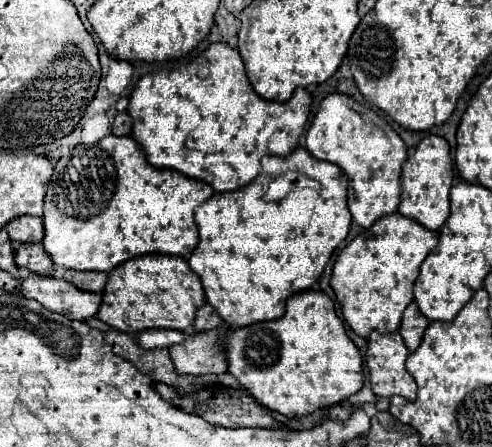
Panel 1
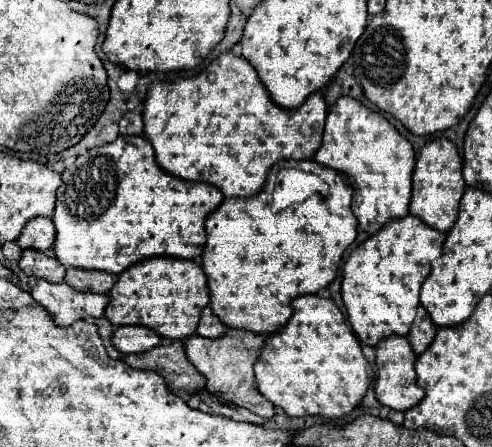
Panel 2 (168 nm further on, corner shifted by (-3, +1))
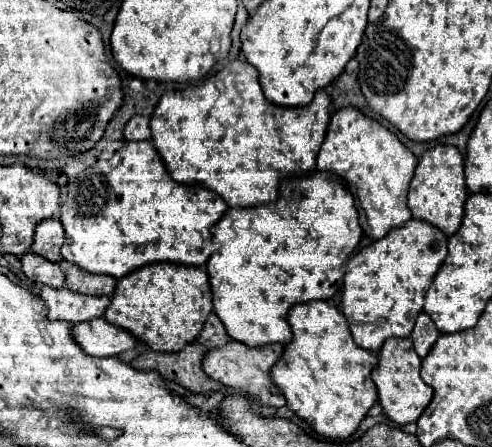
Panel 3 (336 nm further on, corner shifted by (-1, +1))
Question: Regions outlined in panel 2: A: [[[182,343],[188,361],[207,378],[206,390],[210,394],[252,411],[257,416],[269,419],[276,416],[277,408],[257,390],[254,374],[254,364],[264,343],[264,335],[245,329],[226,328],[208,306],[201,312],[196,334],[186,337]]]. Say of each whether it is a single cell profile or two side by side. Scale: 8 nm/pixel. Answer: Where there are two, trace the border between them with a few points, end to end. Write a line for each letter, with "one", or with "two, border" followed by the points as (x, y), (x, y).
A: two, border (226, 328), (222, 334), (213, 338), (195, 334)

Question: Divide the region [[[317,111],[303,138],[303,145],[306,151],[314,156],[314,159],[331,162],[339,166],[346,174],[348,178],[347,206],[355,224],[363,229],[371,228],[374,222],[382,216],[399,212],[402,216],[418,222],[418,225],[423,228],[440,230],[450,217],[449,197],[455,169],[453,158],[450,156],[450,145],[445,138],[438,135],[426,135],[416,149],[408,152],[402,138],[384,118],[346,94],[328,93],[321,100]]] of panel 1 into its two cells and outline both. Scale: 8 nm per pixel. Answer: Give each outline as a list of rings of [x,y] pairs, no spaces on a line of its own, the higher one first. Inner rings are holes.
[[[328,93],[317,111],[303,138],[303,145],[314,159],[331,162],[346,174],[347,206],[352,221],[367,229],[382,216],[398,212],[402,193],[401,172],[410,155],[402,138],[376,111],[346,94]]]
[[[426,135],[410,152],[401,172],[401,204],[399,214],[410,218],[428,230],[439,231],[450,217],[450,190],[453,185],[454,161],[450,145],[438,135]]]

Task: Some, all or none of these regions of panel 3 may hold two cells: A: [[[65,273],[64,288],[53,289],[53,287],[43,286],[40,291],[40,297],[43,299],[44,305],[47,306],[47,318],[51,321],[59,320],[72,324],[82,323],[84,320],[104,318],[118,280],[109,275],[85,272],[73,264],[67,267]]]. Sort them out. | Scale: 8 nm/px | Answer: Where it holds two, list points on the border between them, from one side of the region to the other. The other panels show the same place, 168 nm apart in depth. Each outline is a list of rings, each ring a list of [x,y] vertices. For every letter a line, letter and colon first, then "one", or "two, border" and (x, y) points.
A: two, border (64, 288), (66, 287), (84, 294), (110, 297)

